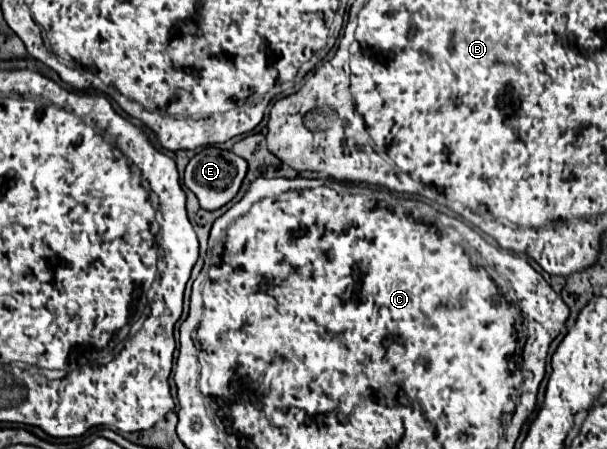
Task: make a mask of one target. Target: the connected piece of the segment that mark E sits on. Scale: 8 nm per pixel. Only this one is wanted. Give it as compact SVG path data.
M205 147L199 151L185 169L185 185L197 195L199 205L207 211L221 209L227 205L239 191L247 173L247 161L237 157L233 151L225 151L221 147Z

